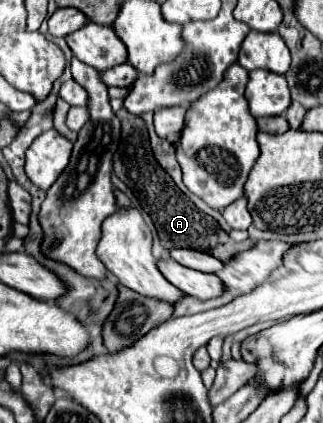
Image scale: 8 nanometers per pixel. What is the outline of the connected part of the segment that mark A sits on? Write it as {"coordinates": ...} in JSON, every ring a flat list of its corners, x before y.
{"coordinates":[[121,108,117,112,117,116,121,118,121,142,119,148,113,156,113,168,117,178,127,184,131,188,131,192,135,194,135,198,139,200,139,204,143,206,143,210,151,216,157,232,159,232,159,240,167,250,173,248,193,248,193,250,201,250,207,252,215,258,219,258,221,262,229,262,235,254,241,254,243,250,251,250,251,246,255,246,253,240,245,240,245,242,233,242,229,238,229,234,205,212,201,212,171,180,171,176,157,164,157,160,153,158,151,146,149,146,149,136,147,136,147,126,143,122,143,118,129,114,125,108]]}

